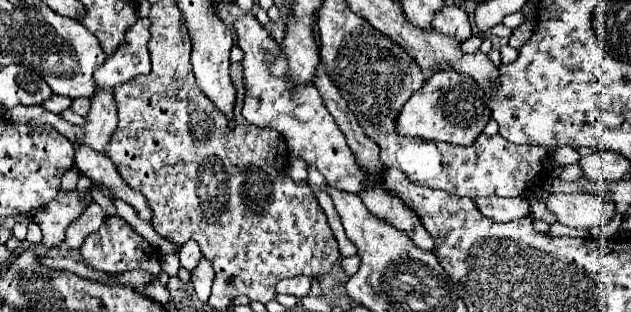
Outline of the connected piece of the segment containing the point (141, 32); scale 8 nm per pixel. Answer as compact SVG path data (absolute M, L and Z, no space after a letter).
M147 17L139 19L127 33L127 45L119 47L113 55L105 59L103 65L95 67L93 79L99 89L113 89L135 75L147 75L151 71L151 55L149 55L149 27L151 21Z

